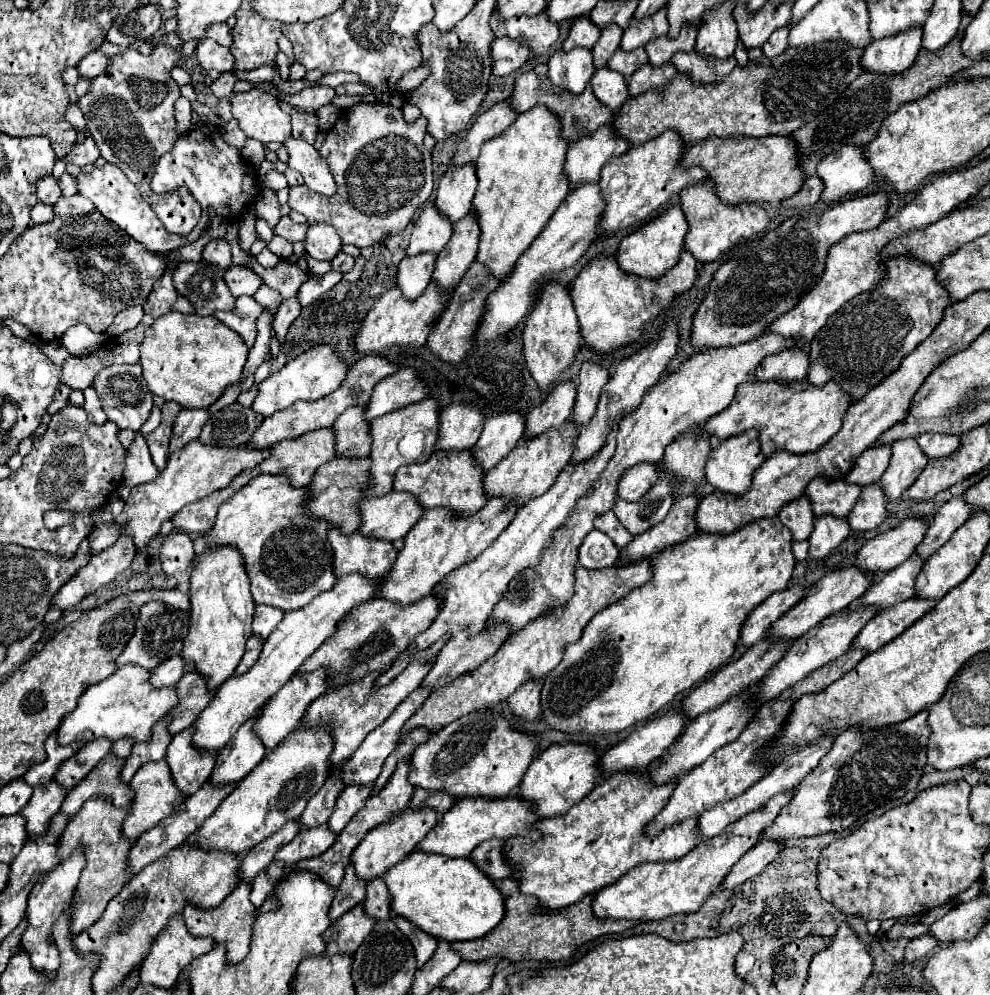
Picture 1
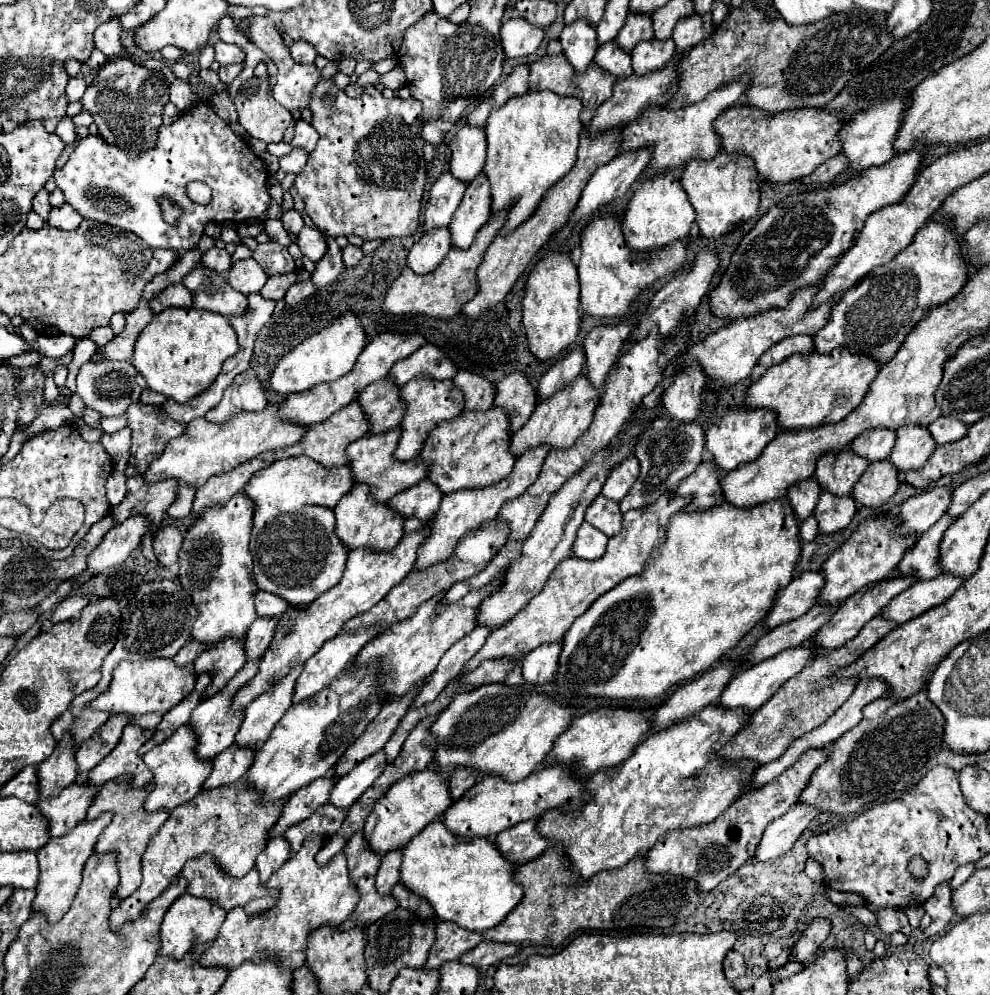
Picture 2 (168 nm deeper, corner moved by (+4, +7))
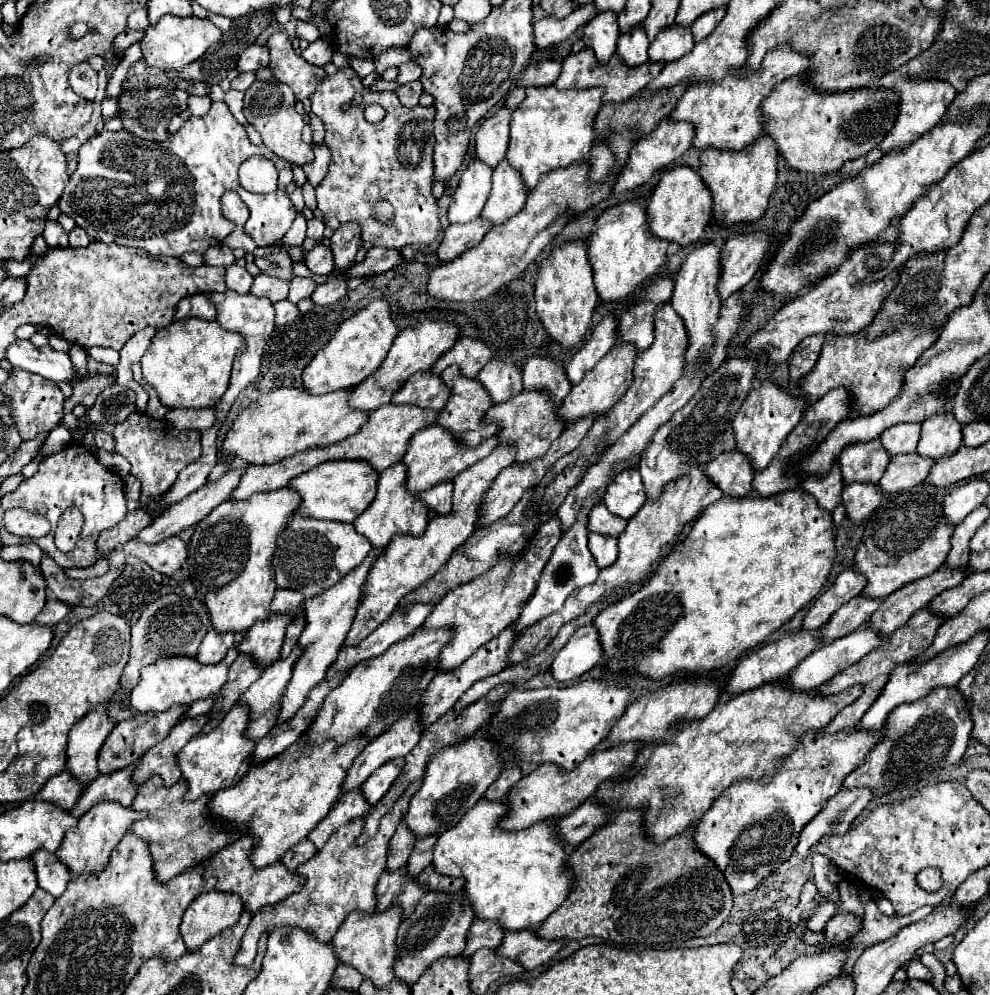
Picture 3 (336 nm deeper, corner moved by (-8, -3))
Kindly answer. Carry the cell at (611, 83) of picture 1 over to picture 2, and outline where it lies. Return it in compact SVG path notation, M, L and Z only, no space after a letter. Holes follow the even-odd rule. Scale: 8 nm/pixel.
M608 41L608 45L600 45L596 55L594 55L594 63L608 71L610 75L614 75L618 81L626 79L628 75L632 75L632 67L630 67L630 55L628 53L620 53L620 49L616 49L616 45L612 45L612 41Z

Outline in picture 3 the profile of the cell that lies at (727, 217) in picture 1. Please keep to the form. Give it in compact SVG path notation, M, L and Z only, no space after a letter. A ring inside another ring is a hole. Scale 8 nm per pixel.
M762 135L760 139L752 141L742 151L724 151L706 147L700 155L698 173L712 191L714 217L726 227L732 223L750 223L760 219L776 187L776 165L778 165L778 149L774 139L768 135Z

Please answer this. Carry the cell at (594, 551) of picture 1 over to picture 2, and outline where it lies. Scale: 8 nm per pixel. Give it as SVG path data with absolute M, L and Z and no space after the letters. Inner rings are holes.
M582 523L578 529L578 537L574 541L574 555L578 559L600 559L604 555L608 537L602 531L596 531L590 523Z

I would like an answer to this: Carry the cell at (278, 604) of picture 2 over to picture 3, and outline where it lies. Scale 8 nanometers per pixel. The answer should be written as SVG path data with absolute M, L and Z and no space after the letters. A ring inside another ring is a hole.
M278 589L274 599L272 599L272 611L274 613L288 613L288 611L298 611L304 601L304 595L294 589Z

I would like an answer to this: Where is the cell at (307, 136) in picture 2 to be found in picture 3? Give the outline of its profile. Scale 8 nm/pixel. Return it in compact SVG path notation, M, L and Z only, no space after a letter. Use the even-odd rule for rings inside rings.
M325 144L314 147L314 155L316 155L314 161L308 163L308 167L303 167L306 177L308 177L308 183L312 187L316 187L324 179L331 159L330 149L326 149Z

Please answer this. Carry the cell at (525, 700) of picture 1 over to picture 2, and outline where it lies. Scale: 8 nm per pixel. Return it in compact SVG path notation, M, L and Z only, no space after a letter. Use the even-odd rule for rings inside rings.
M540 645L524 657L522 661L522 677L524 683L542 687L548 683L556 671L556 657L560 655L560 645Z

